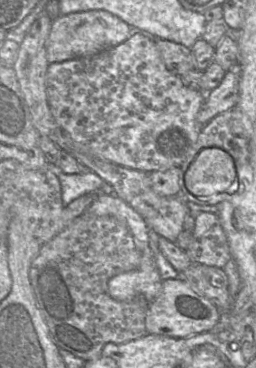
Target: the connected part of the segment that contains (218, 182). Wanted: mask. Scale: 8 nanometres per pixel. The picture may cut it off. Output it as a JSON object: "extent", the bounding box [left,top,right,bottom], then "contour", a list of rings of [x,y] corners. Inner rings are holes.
{"extent":[184,147,236,197],"contour":[[[217,147],[203,148],[184,175],[187,189],[196,197],[225,192],[236,179],[233,158]]]}

